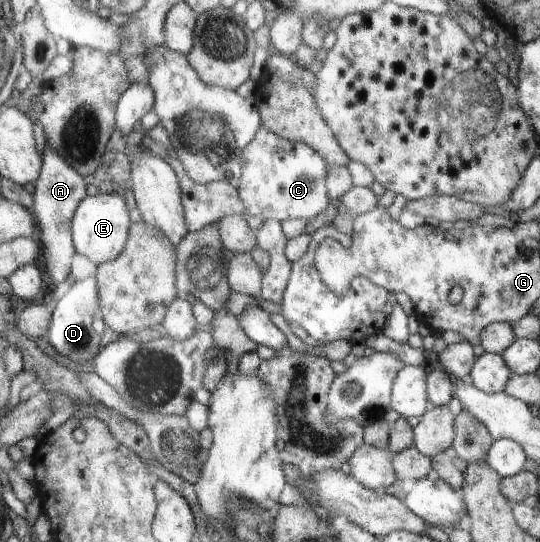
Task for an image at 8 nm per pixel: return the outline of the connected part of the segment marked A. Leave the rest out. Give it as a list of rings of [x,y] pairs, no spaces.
[[[49,144],[44,161],[41,177],[36,183],[33,209],[36,212],[36,223],[42,232],[42,256],[45,258],[47,272],[53,284],[57,285],[67,282],[72,276],[72,263],[78,252],[73,235],[73,220],[84,199],[89,197],[89,186],[84,177],[57,150],[50,148]]]

